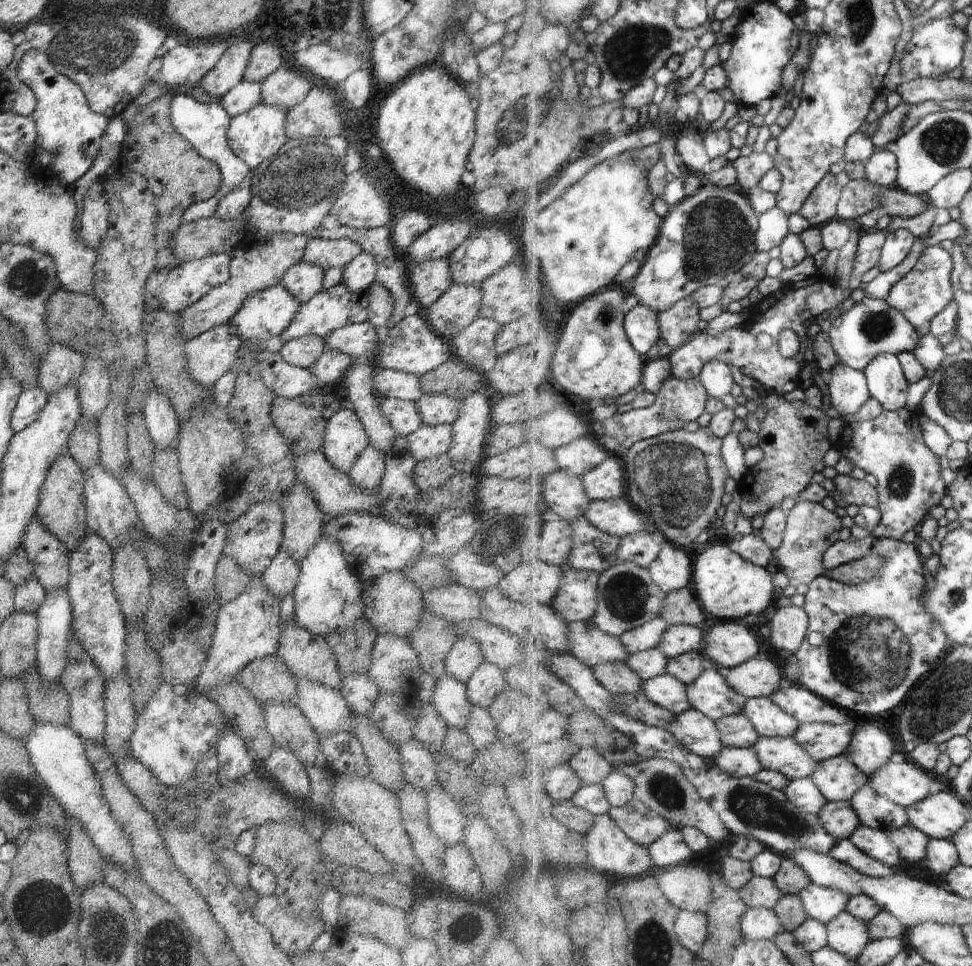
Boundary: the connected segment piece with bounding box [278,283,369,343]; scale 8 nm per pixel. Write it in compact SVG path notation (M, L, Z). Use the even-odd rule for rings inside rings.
M344 283L333 286L328 290L315 294L308 302L301 305L300 310L294 315L292 322L278 335L284 343L286 341L314 335L324 338L334 330L346 326L348 323L363 323L368 321L369 292L351 293Z

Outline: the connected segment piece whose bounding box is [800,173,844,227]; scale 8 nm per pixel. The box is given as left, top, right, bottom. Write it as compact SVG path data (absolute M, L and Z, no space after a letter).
M830 173L814 190L813 196L806 201L800 214L809 221L812 227L822 227L840 218L839 204L844 187L838 182L838 176Z

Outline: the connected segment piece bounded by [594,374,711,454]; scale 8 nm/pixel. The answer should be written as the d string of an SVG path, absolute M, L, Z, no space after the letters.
M673 374L657 394L657 401L652 406L645 409L633 409L631 413L634 416L624 416L624 413L618 413L618 416L614 416L606 422L596 422L594 428L596 428L598 440L610 452L622 454L626 450L632 450L632 446L636 446L636 442L640 442L640 440L683 429L688 422L698 420L704 412L707 412L710 397L701 379L687 381L679 379Z

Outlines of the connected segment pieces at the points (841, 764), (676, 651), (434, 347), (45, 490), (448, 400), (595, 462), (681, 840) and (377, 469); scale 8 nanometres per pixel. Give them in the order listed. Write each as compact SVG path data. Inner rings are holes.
M848 754L819 761L811 777L829 801L838 802L852 802L856 793L871 780L869 774L860 770Z
M670 625L659 646L671 659L686 653L704 650L707 630L694 625Z
M417 314L404 317L391 328L382 344L382 350L377 353L377 360L382 368L392 368L419 377L451 357L449 340L436 334L429 323Z
M70 454L58 457L50 467L46 480L40 489L39 505L35 512L42 526L45 526L47 531L63 542L68 552L76 551L80 541L89 531L86 524L83 480L83 472Z
M444 393L425 394L416 402L424 425L451 425L458 416L460 401Z
M588 436L561 446L555 453L558 467L579 477L592 472L610 456L608 450Z
M682 830L668 831L649 847L649 850L654 862L660 868L678 866L682 862L688 862L694 856L692 847L686 842Z
M368 445L356 459L348 474L349 479L363 491L378 489L385 473L385 454Z

